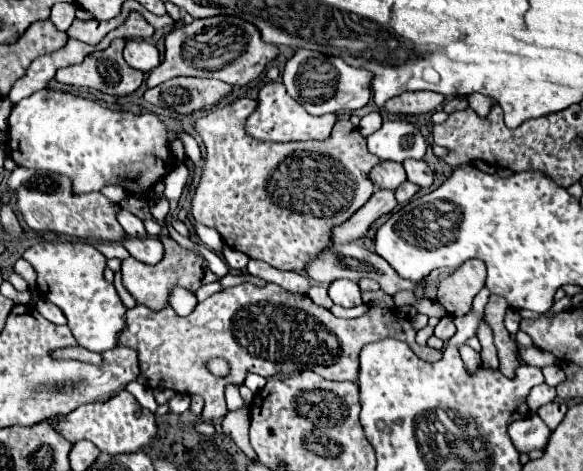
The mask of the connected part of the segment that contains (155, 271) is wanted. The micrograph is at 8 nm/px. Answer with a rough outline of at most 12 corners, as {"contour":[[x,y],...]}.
{"contour":[[163,235],[157,265],[121,263],[125,289],[149,309],[169,305],[173,283],[195,293],[209,279],[197,251]]}

